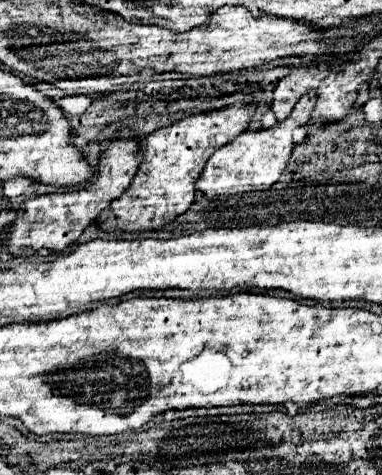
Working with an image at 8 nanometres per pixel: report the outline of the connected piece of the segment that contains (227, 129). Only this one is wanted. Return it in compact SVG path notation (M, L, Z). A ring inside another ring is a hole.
M235 104L217 112L187 116L177 124L155 130L141 144L143 160L129 190L123 194L123 198L111 202L111 208L107 208L99 216L97 224L105 230L121 228L125 232L163 230L165 226L169 226L179 214L187 212L189 206L193 204L195 182L203 172L207 158L219 146L225 146L227 142L231 142L233 138L237 138L241 132L247 130L255 108L257 108L255 104L249 106Z

